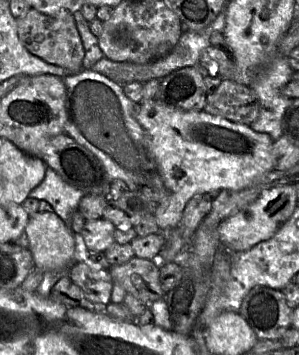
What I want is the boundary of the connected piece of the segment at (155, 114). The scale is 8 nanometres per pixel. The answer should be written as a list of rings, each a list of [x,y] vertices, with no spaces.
[[[160,100],[136,103],[136,119],[148,137],[149,152],[164,182],[168,195],[154,212],[162,232],[176,228],[187,203],[196,195],[213,195],[222,190],[241,191],[251,187],[262,175],[274,170],[274,141],[267,133],[202,111],[184,111]]]

